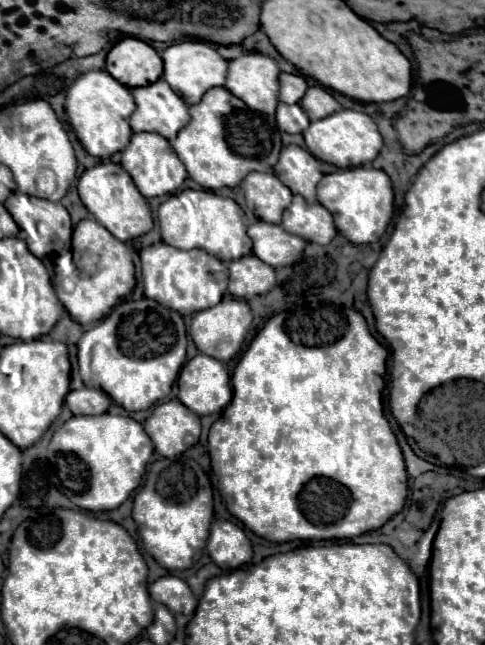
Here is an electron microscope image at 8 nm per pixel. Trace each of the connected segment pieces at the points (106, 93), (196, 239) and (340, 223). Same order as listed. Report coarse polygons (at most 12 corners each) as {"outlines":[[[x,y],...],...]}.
{"outlines":[[[106,70],[66,94],[68,122],[90,156],[128,146],[130,90]],[[208,190],[158,208],[162,240],[222,262],[252,252],[242,208]],[[384,170],[326,174],[318,202],[354,244],[386,232],[394,194]]]}

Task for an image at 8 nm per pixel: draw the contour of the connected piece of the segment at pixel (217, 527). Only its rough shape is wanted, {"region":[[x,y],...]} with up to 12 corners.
{"region":[[214,520],[206,552],[220,568],[252,560],[236,524]]}

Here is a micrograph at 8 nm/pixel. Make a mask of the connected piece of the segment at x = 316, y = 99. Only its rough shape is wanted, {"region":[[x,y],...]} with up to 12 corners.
{"region":[[310,86],[300,100],[310,120],[326,118],[342,106],[334,96]]}

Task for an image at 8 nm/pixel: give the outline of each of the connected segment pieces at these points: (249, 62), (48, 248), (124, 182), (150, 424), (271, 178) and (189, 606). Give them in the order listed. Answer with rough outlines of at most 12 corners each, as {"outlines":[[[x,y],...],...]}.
{"outlines":[[[248,52],[228,62],[226,88],[250,110],[274,114],[274,58]],[[14,192],[4,202],[34,256],[70,246],[60,202]],[[120,164],[78,180],[94,218],[118,240],[154,226],[146,198]],[[178,400],[162,402],[144,422],[164,458],[200,438],[200,416]],[[250,172],[242,182],[254,214],[280,224],[292,192],[274,174]],[[176,576],[148,586],[152,600],[174,614],[192,616],[198,600]]]}

